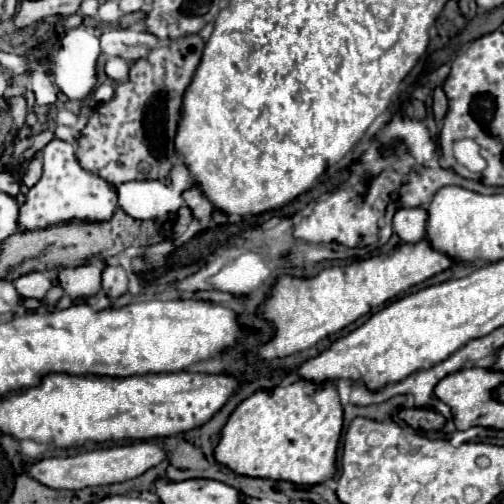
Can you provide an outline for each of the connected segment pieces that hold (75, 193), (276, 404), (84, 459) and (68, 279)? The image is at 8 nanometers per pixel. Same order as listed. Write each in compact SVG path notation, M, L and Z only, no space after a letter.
M53 138L43 148L43 176L33 188L29 188L27 200L19 208L19 232L43 230L47 226L67 224L73 220L105 222L111 220L115 210L117 194L111 190L111 184L79 166L73 144Z
M299 380L289 386L277 386L269 392L255 392L243 400L221 430L219 444L215 446L215 460L241 476L285 480L291 484L315 486L331 480L337 474L337 446L343 430L343 408L333 382L305 382Z
M133 442L127 446L113 446L113 448L99 448L81 452L77 456L69 458L45 458L41 462L35 462L27 468L27 472L39 480L41 484L55 488L55 490L81 490L87 486L105 486L123 482L129 478L137 478L149 468L157 466L165 458L165 450L153 442Z
M101 262L85 264L79 268L59 268L59 286L65 290L67 296L71 296L71 300L89 298L101 290L101 272Z

